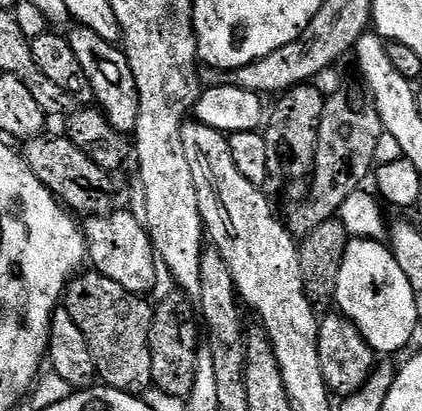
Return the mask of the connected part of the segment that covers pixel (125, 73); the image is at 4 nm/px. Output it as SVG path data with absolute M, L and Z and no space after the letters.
M75 24L70 30L71 34L66 35L66 40L81 63L81 69L89 80L89 88L93 88L94 105L102 110L109 124L117 128L117 132L128 136L134 135L139 111L139 93L127 55L116 43L101 40L101 36L97 36L97 32L89 32L89 28Z

